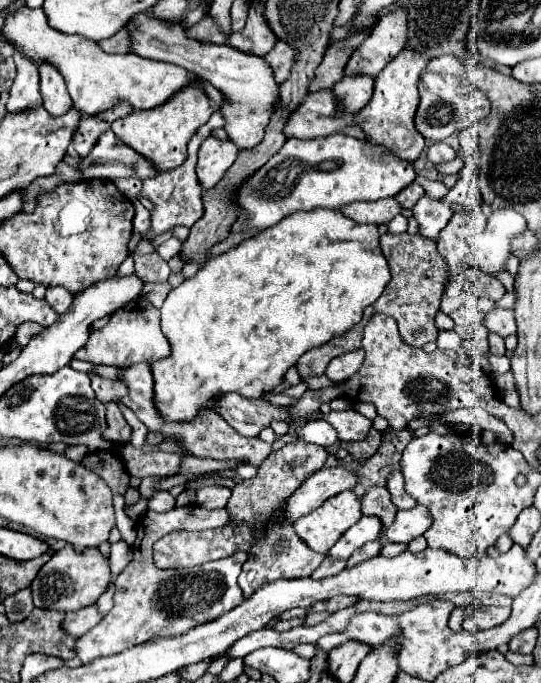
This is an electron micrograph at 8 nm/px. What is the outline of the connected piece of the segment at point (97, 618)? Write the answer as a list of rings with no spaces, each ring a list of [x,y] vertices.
[[[91,604],[91,606],[81,608],[79,612],[69,612],[69,614],[65,614],[63,626],[65,626],[65,632],[67,632],[67,634],[83,636],[83,634],[89,632],[93,626],[97,626],[97,624],[101,622],[101,618],[103,618],[103,614],[99,614],[97,604]]]

